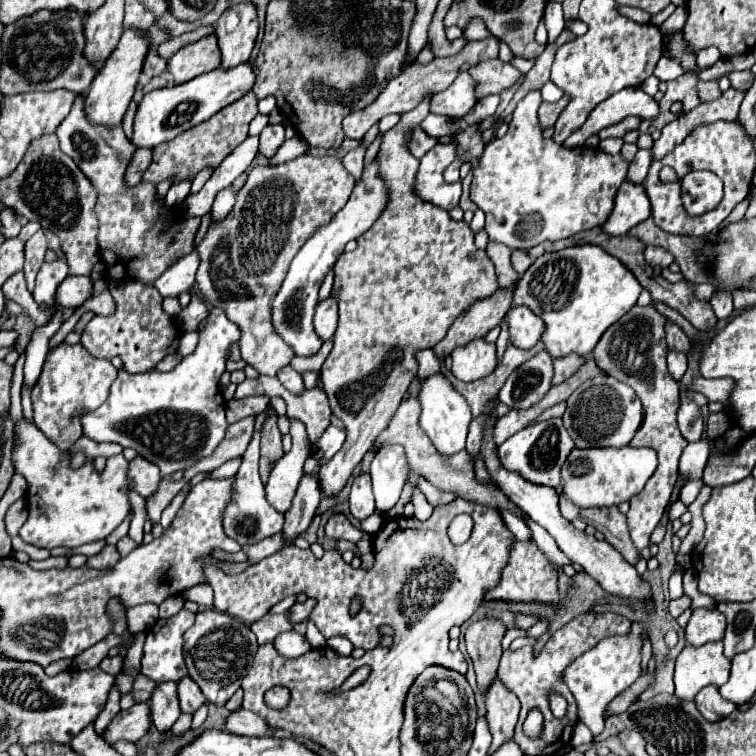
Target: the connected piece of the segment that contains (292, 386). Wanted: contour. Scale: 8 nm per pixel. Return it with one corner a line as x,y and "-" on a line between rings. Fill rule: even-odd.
289,365
277,373
277,379
279,379
281,385
283,385
285,389
289,389
291,393
303,393
303,391
305,391
301,375
299,375
295,369
291,369

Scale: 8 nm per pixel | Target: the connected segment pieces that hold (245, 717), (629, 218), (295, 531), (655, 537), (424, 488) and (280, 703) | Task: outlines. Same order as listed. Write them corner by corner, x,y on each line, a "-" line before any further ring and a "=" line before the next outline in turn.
237,709
227,719
227,731
233,735
245,735
245,737
271,737
273,729
255,713
=
625,181
615,197
615,207
603,231
609,235
625,235
631,227
639,225
651,215
651,203
643,185
=
303,475
297,495
293,499
291,509
285,513
285,525
281,535
285,537
285,547
291,545
311,523
321,499
319,479
311,475
=
669,511
663,515
661,523
657,525
657,529
653,529
653,533
651,533
651,539
649,539
649,543
651,543
651,545
659,545
659,543
663,541
663,537
665,537
665,531
667,531
667,523
669,523
=
423,477
417,479
417,489
425,495
425,499
431,503
431,505
445,505
445,503
451,503
453,499
457,499
459,495
453,493
453,491
443,491
439,487
433,487
429,481
425,481
=
273,687
265,693
265,703
273,709
283,709
289,701
289,691
283,687

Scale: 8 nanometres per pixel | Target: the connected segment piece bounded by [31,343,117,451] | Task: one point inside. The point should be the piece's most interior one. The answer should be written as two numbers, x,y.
71,377

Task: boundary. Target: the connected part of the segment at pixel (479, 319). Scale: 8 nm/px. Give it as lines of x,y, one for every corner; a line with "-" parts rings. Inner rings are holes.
497,289
497,293
491,295
489,299
477,301
469,311
457,317
457,321
451,325
443,341
439,341
433,347
435,357
445,359
447,355
451,355
453,349
463,347
475,341
477,337
483,337
485,333
489,333
493,327
497,327
505,317
511,305
511,299
513,299
513,289

